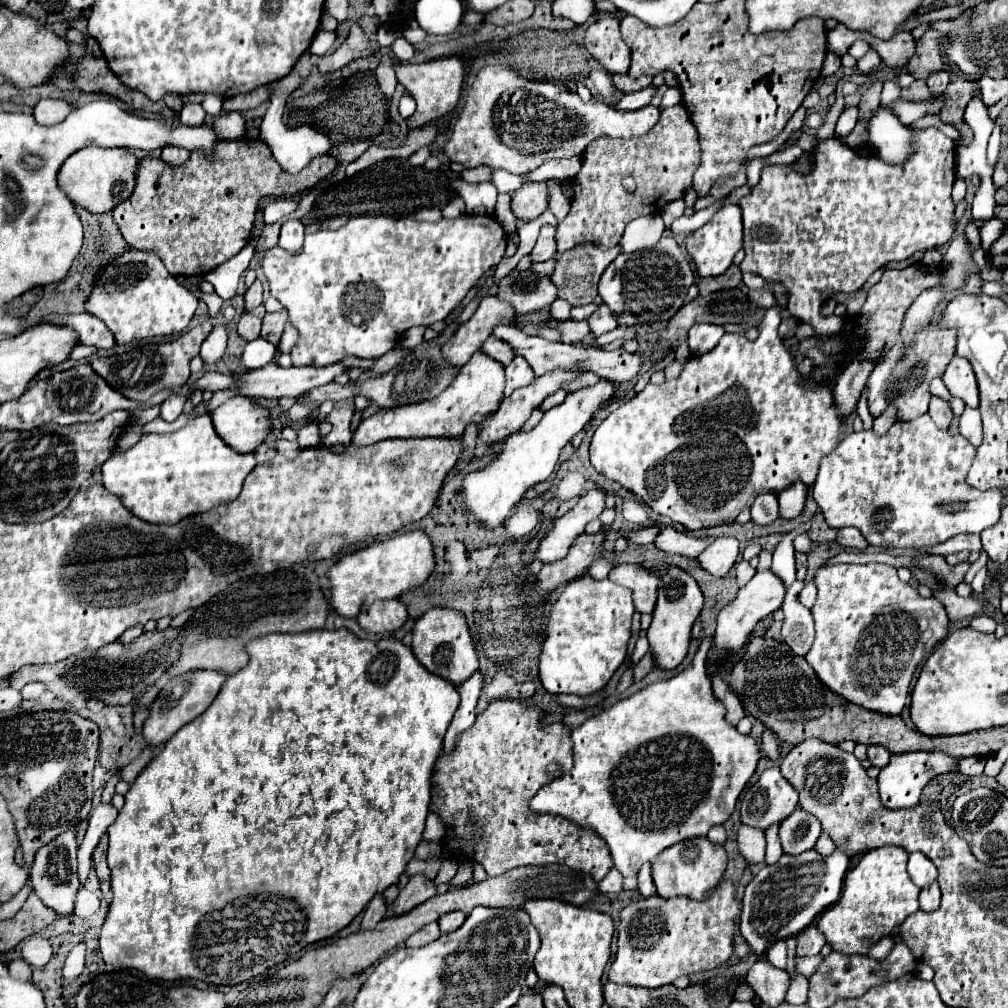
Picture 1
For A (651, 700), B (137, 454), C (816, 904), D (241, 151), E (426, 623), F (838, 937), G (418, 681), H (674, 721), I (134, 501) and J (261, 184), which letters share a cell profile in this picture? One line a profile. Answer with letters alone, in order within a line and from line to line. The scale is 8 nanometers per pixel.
A H
B I
C
D J
E
F
G

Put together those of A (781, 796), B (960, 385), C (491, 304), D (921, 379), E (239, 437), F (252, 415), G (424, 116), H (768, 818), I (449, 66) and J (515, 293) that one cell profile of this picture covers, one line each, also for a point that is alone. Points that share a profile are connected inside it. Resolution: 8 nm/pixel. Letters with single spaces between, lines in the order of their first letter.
A H
B
C
D
E F
G I
J

